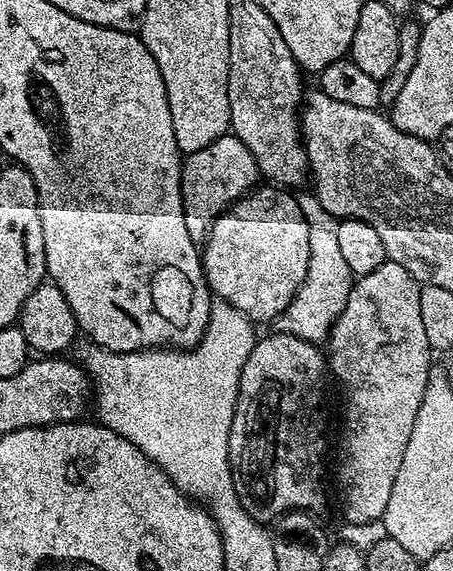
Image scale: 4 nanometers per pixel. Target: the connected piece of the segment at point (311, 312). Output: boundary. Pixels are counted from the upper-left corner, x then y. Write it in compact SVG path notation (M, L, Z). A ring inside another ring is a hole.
M313 226L308 239L308 270L304 281L297 289L292 303L274 322L275 328L279 332L296 335L297 338L314 344L325 342L348 301L355 280L351 267L341 254L340 243L336 243L335 228Z

